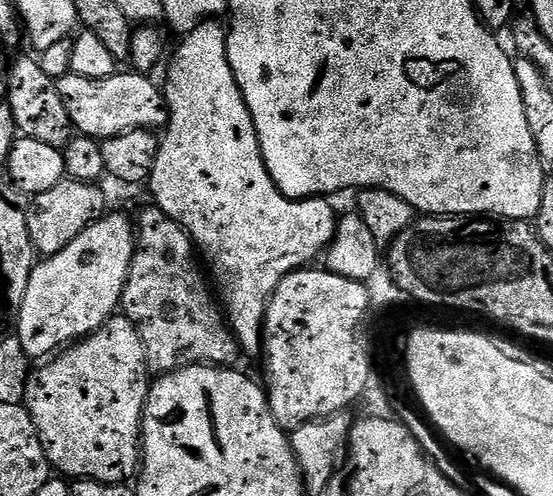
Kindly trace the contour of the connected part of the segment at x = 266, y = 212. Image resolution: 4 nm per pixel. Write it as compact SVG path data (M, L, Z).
M213 18L203 20L194 31L187 33L183 37L184 40L171 53L168 64L168 81L163 81L162 91L168 106L168 122L166 131L163 133L160 149L158 150L158 158L154 162L154 170L148 175L146 181L147 187L152 187L152 196L155 207L160 208L170 218L174 218L174 222L178 222L187 230L191 236L193 245L208 259L207 271L212 271L211 279L214 281L215 291L218 293L219 303L222 305L223 311L226 313L228 327L232 329L236 335L236 340L240 344L241 353L245 357L259 357L262 352L264 342L264 315L268 309L270 298L274 294L274 290L278 286L278 282L282 282L282 278L286 278L286 274L307 268L313 262L319 261L323 257L327 247L336 239L336 226L338 223L338 212L332 209L333 201L328 198L313 198L311 200L292 200L289 196L283 196L278 190L278 186L274 182L274 178L270 178L270 174L266 170L266 162L262 158L262 150L260 149L260 139L254 130L254 122L250 110L246 106L246 102L242 98L242 90L238 86L238 82L234 78L234 70L230 70L230 58L228 57L228 34L225 25L220 25L219 19Z

